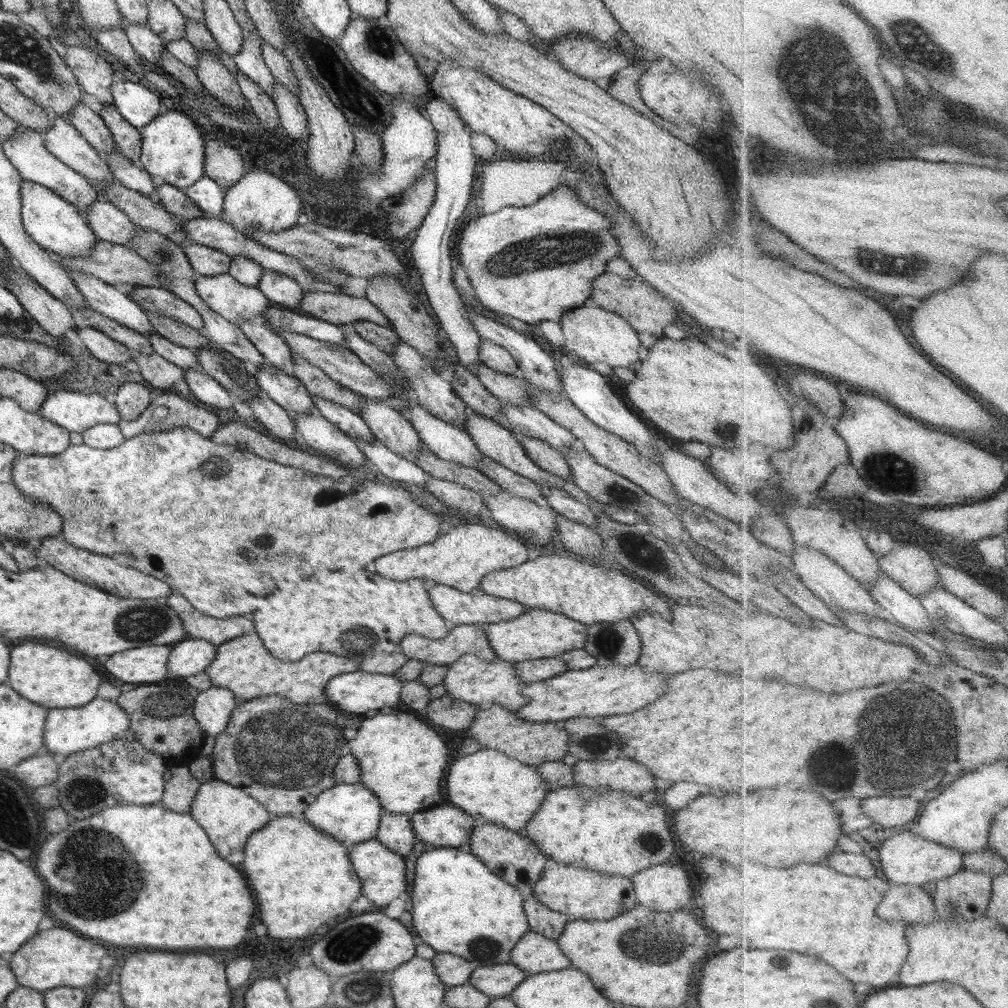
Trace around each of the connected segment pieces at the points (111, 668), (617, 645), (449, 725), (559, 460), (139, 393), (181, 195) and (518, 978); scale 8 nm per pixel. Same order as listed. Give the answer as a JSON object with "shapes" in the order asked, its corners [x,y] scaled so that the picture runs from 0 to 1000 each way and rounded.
{"shapes":[[[[159,639],[122,645],[107,651],[103,663],[121,677],[154,679],[169,672],[167,651],[170,647],[171,642]]],[[[625,614],[583,620],[579,645],[591,652],[591,660],[629,660],[635,651],[635,633]]],[[[444,688],[429,694],[420,706],[429,718],[440,724],[460,724],[470,716],[476,701],[453,694]]],[[[511,430],[515,439],[520,443],[522,450],[536,464],[542,466],[550,472],[558,474],[560,477],[567,478],[567,466],[563,462],[563,457],[560,450],[548,444],[542,438],[535,435]]],[[[126,379],[118,383],[112,397],[119,408],[119,417],[132,418],[147,405],[149,387],[139,380]]],[[[163,182],[155,185],[153,195],[164,208],[173,212],[180,219],[201,215],[201,211],[191,202],[190,198],[187,196],[184,189],[170,183]]],[[[508,955],[477,958],[471,960],[466,966],[464,975],[486,990],[504,989],[523,967],[516,959]]]]}

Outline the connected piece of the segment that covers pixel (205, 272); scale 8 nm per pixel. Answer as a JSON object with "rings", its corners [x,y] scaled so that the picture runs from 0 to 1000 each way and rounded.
{"rings":[[[184,240],[181,246],[188,256],[190,267],[196,274],[208,275],[227,271],[230,255],[218,250],[218,248],[191,240]]]}

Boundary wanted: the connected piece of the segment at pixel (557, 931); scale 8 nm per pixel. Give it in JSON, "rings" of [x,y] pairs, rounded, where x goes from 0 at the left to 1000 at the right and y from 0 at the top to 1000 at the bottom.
{"rings":[[[530,887],[521,890],[519,899],[526,924],[536,926],[536,928],[548,933],[553,933],[560,925],[562,916],[567,914],[567,910],[560,906],[553,906],[536,896]]]}

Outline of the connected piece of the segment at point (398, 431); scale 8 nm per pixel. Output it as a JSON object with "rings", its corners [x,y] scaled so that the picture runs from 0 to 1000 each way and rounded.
{"rings":[[[361,395],[361,404],[356,411],[365,421],[371,434],[381,439],[387,447],[405,457],[413,458],[418,435],[405,416],[393,406],[383,401],[365,399]]]}

